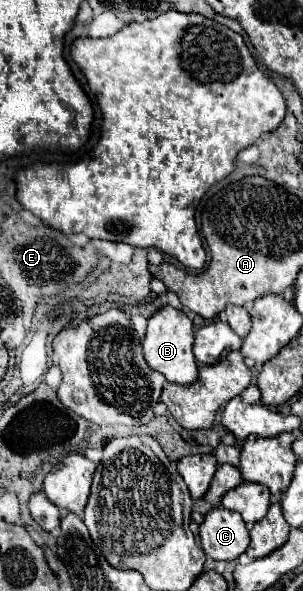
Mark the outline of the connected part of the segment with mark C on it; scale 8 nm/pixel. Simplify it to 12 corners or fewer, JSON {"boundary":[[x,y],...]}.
{"boundary":[[207,512],[199,536],[213,560],[237,560],[249,546],[241,516]]}

